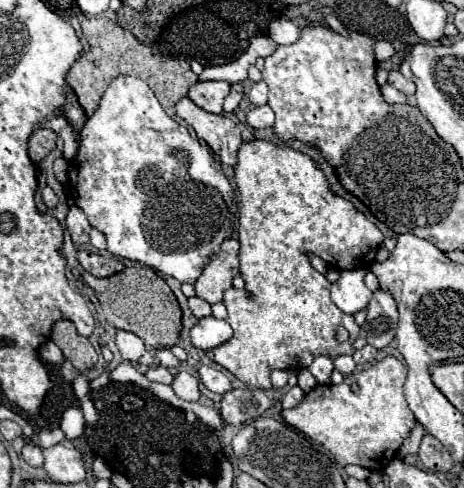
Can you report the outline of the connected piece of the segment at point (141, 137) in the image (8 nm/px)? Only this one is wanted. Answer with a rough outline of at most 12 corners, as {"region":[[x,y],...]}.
{"region":[[138,77],[70,187],[108,253],[194,285],[234,229],[208,145]]}

